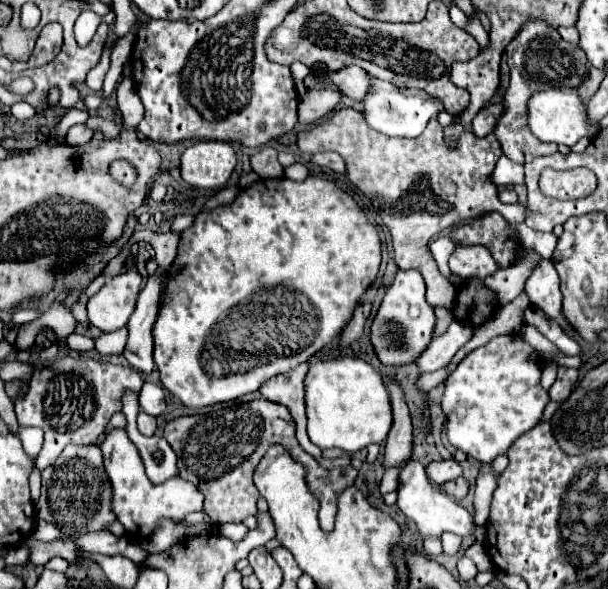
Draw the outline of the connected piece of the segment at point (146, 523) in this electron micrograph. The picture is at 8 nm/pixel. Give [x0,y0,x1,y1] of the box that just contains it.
[99,430,203,540]

